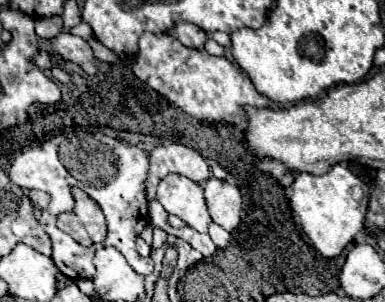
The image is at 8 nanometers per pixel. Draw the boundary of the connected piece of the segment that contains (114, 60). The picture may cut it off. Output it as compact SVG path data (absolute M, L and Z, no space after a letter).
M142 34L138 42L138 54L134 60L126 56L118 56L116 52L102 46L96 38L88 40L94 54L102 62L110 64L124 64L128 66L142 82L152 86L152 90L160 92L164 98L168 98L172 104L182 108L186 114L202 120L202 122L224 122L224 124L248 124L248 116L244 106L254 108L280 108L266 96L258 94L250 78L230 60L212 56L204 48L188 48L172 34Z

